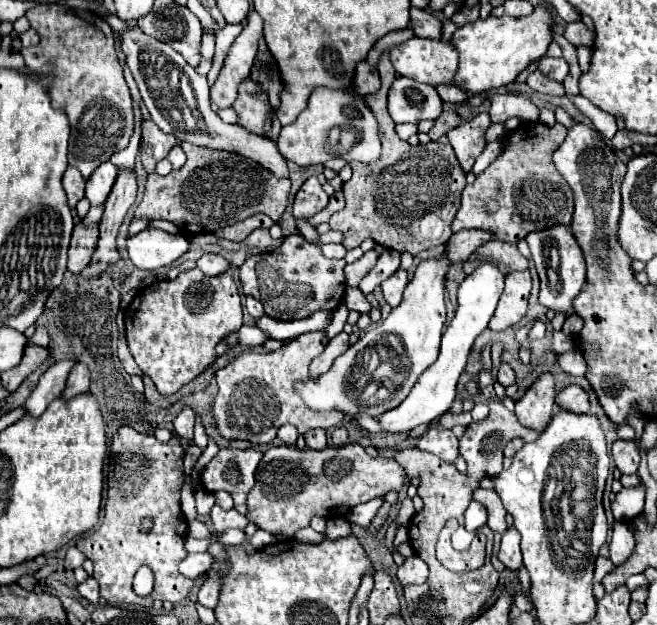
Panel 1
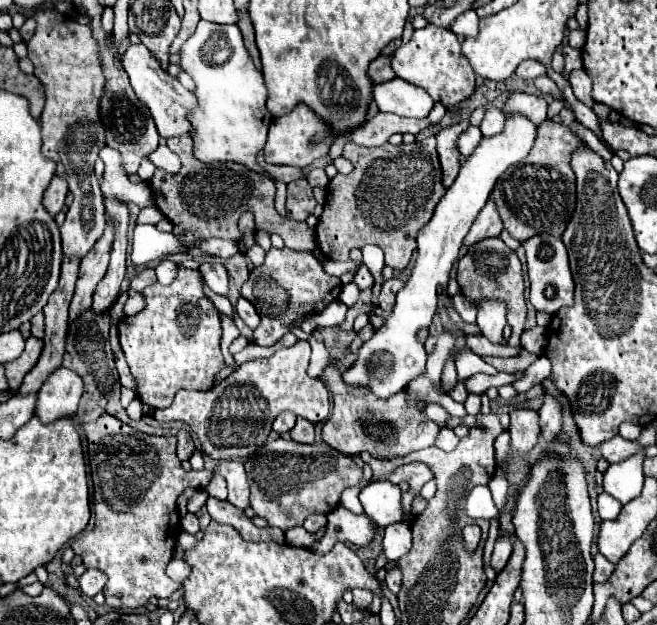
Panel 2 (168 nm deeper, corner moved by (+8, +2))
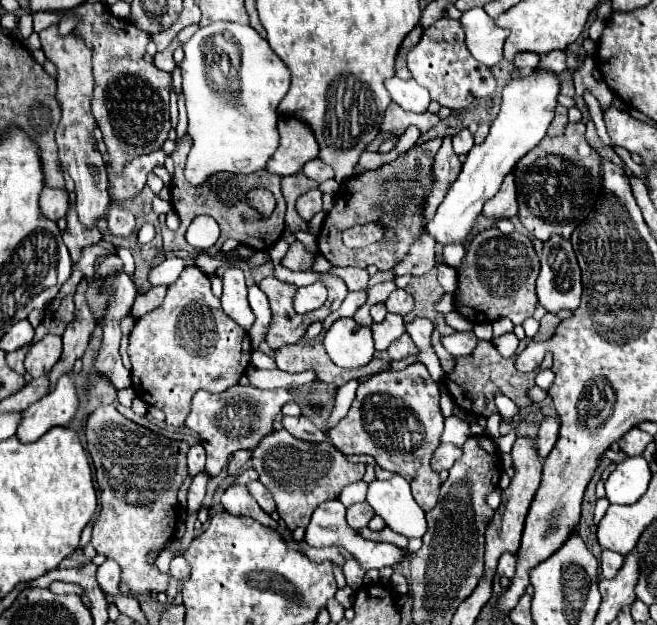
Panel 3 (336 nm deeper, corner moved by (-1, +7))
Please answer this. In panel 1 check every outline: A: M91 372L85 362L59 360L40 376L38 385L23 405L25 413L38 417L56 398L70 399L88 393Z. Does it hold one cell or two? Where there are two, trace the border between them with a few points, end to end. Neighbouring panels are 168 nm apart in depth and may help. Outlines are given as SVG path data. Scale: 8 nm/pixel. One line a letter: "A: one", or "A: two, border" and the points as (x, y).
A: two, border (77, 362), (67, 376), (61, 396)

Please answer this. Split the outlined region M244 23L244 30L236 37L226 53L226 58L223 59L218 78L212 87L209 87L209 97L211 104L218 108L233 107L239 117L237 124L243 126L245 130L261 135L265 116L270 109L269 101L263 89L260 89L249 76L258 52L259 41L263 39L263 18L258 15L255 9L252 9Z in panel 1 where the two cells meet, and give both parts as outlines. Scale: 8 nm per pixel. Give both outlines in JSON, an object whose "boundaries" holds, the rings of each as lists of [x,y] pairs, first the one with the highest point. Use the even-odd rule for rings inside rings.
{"boundaries":[[[[255,9],[248,13],[244,23],[244,30],[236,37],[223,59],[218,78],[209,87],[211,104],[218,108],[233,107],[240,83],[249,78],[259,41],[263,39],[263,18]]],[[[249,77],[240,83],[238,98],[233,103],[233,108],[238,114],[237,124],[243,126],[254,134],[263,133],[264,119],[270,109],[267,95]]]]}

